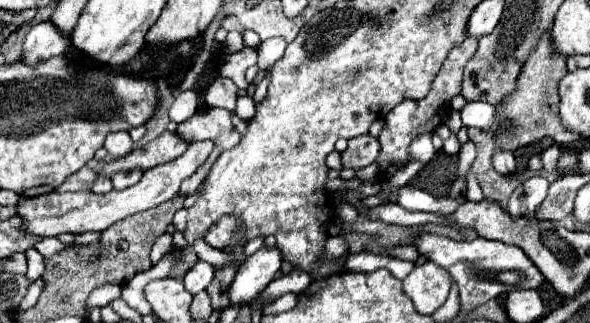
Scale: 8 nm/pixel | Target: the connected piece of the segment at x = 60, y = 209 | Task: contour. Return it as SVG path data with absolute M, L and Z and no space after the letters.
M198 140L198 142L192 142L180 158L166 162L162 166L156 166L152 170L146 170L142 174L142 180L126 190L120 190L120 192L112 190L104 196L98 196L88 190L88 192L68 192L68 194L50 192L50 194L40 194L34 198L20 198L18 214L24 216L26 232L36 234L36 236L58 236L64 232L82 234L82 232L90 232L90 230L106 230L108 226L112 226L118 220L124 220L142 210L150 210L170 198L174 198L178 194L184 178L188 178L192 172L196 172L196 168L200 164L204 164L204 160L208 158L210 152L212 152L212 142Z

